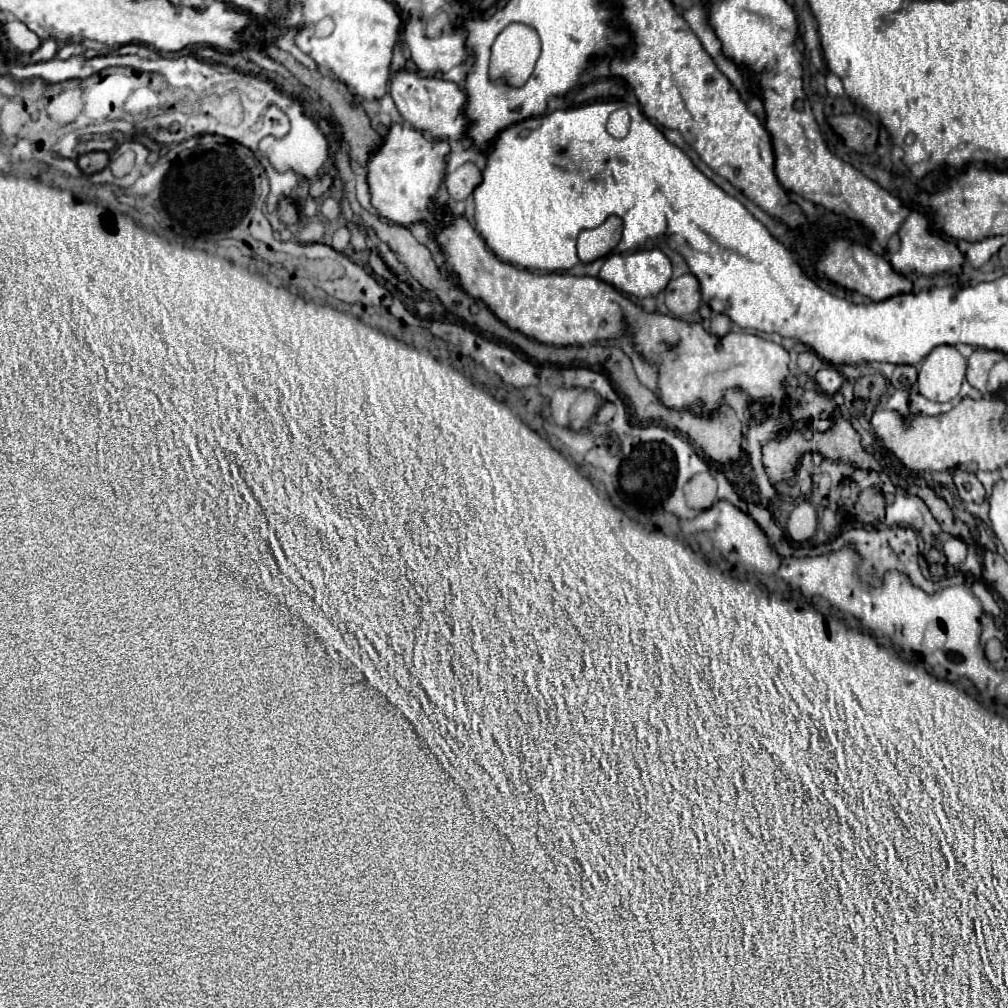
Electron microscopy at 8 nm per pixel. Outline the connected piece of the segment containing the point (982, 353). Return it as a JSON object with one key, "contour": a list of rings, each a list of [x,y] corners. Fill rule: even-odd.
{"contour":[[[975,349],[973,355],[969,357],[969,365],[967,365],[967,381],[979,389],[981,393],[987,393],[985,385],[987,385],[987,373],[989,369],[1001,361],[1005,357],[1005,353],[1001,351],[991,351],[991,349]]]}

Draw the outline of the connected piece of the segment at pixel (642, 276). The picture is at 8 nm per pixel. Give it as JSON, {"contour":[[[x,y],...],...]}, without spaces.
{"contour":[[[657,247],[655,249],[641,249],[635,253],[613,253],[605,259],[605,263],[599,271],[599,279],[613,285],[617,291],[627,293],[627,295],[635,295],[639,299],[655,297],[657,293],[661,293],[667,287],[667,283],[671,279],[671,261]]]}

